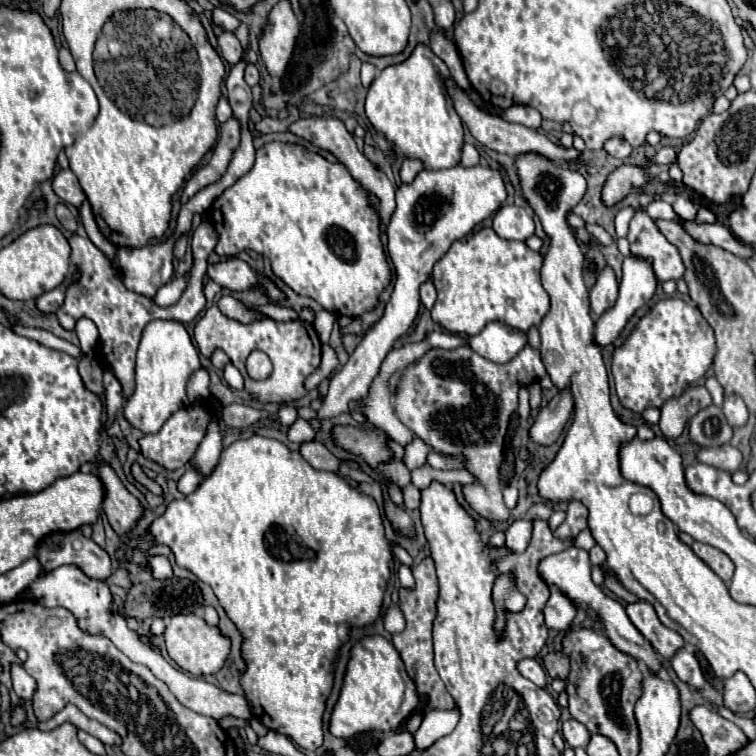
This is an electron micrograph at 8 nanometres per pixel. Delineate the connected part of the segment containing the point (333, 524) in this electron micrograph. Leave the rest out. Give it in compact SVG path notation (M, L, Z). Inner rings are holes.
M250 436L246 440L238 440L226 450L222 450L220 460L214 468L214 472L204 478L204 482L184 499L173 500L167 505L163 515L158 516L150 526L148 534L154 540L154 544L165 544L172 550L176 564L196 574L202 582L206 582L214 594L218 596L222 608L226 610L228 618L240 628L244 636L244 658L248 664L248 670L242 674L242 688L246 692L246 698L252 706L252 714L256 720L260 720L266 728L280 732L288 738L292 738L298 746L304 750L316 750L322 746L322 714L324 714L324 702L332 690L332 662L336 658L338 648L342 642L348 640L348 628L350 626L366 626L376 620L382 606L382 596L390 578L390 560L392 552L388 546L388 540L384 536L382 516L376 506L376 502L370 496L364 496L356 492L350 484L346 484L342 478L338 478L334 472L320 472L314 470L300 452L288 450L282 442L264 438L264 436Z

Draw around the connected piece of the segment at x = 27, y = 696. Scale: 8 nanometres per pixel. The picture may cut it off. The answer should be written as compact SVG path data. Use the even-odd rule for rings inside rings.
M20 664L12 666L12 682L14 682L14 692L20 696L20 700L30 702L36 692L36 680L30 678L30 674Z

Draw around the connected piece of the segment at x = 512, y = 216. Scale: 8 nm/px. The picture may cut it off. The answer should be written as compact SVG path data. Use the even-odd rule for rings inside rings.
M500 206L500 210L494 214L492 228L500 238L526 240L534 234L534 220L526 208Z

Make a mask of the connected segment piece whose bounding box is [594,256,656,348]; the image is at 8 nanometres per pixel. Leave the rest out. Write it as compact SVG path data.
M628 256L624 260L618 300L596 320L594 342L600 348L610 346L620 336L628 320L636 314L636 310L654 296L654 290L656 278L652 274L652 266L648 266L648 262L636 262L636 258Z

